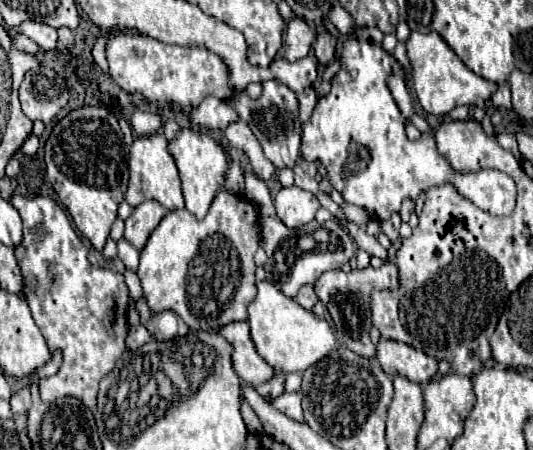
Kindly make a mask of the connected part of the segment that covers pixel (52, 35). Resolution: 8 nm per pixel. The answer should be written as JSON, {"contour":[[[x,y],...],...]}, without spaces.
{"contour":[[[25,20],[19,30],[31,38],[41,50],[49,52],[49,50],[55,50],[55,44],[57,44],[57,30],[43,24],[43,22],[35,22],[35,20]]]}

